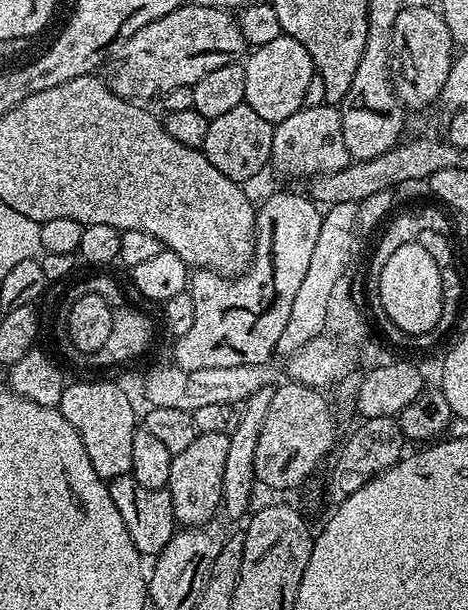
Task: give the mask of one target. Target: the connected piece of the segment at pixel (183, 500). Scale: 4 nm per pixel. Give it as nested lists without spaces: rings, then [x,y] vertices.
[[[198,433],[193,445],[174,455],[173,469],[169,469],[166,490],[171,492],[176,524],[184,528],[201,527],[212,522],[223,501],[225,457],[229,454],[229,435]]]

